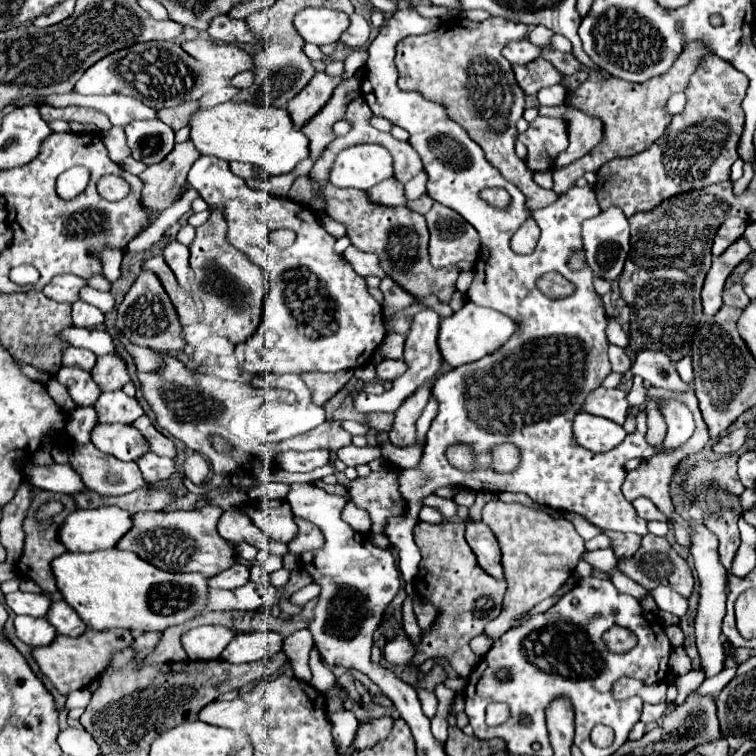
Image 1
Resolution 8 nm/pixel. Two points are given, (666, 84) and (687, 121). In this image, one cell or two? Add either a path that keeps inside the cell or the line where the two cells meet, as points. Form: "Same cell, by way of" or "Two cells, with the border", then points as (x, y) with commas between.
Two cells, with the border (617, 158), (632, 157), (634, 154), (642, 153), (645, 149), (651, 147), (659, 137), (665, 134), (669, 123), (671, 123), (672, 116)

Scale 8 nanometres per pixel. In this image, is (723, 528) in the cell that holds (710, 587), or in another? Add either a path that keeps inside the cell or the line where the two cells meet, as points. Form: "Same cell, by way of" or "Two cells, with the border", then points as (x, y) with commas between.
Two cells, with the border (705, 524), (705, 527), (712, 531), (717, 536), (717, 539), (719, 539), (719, 559), (722, 568), (725, 568), (728, 580)

